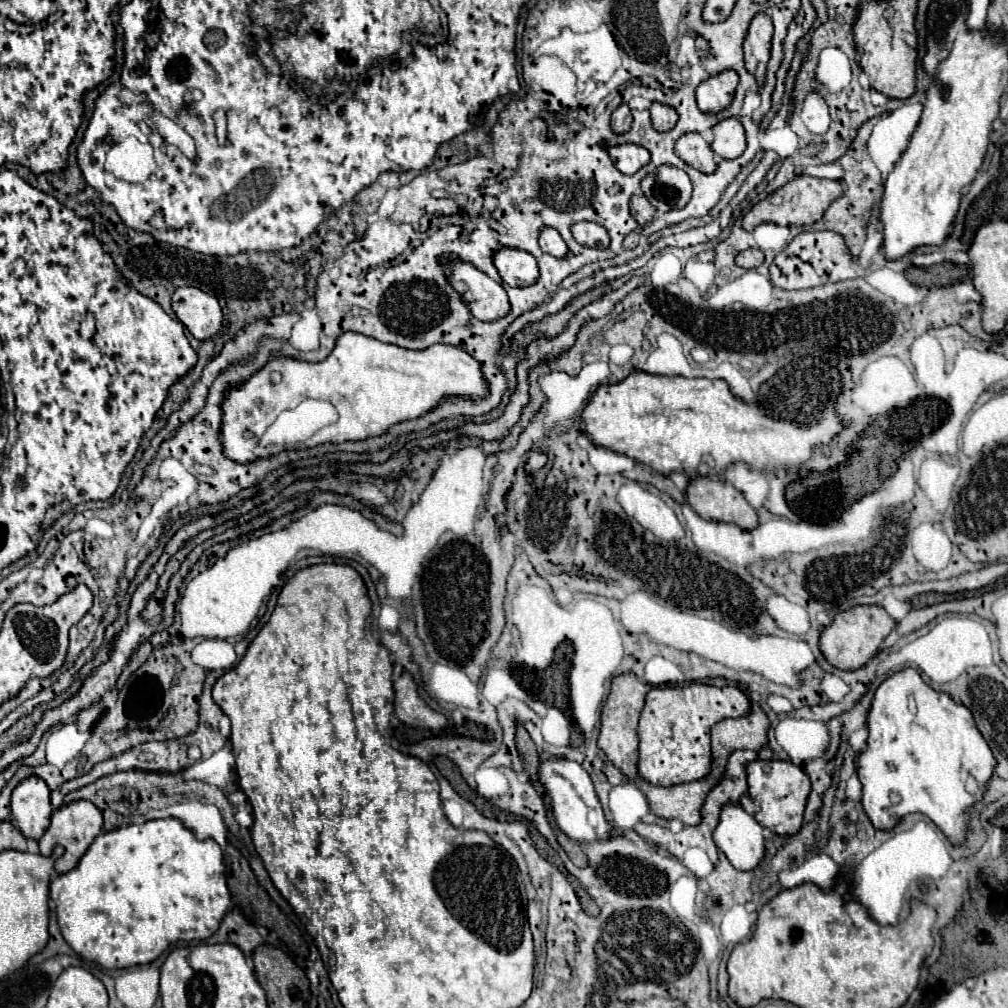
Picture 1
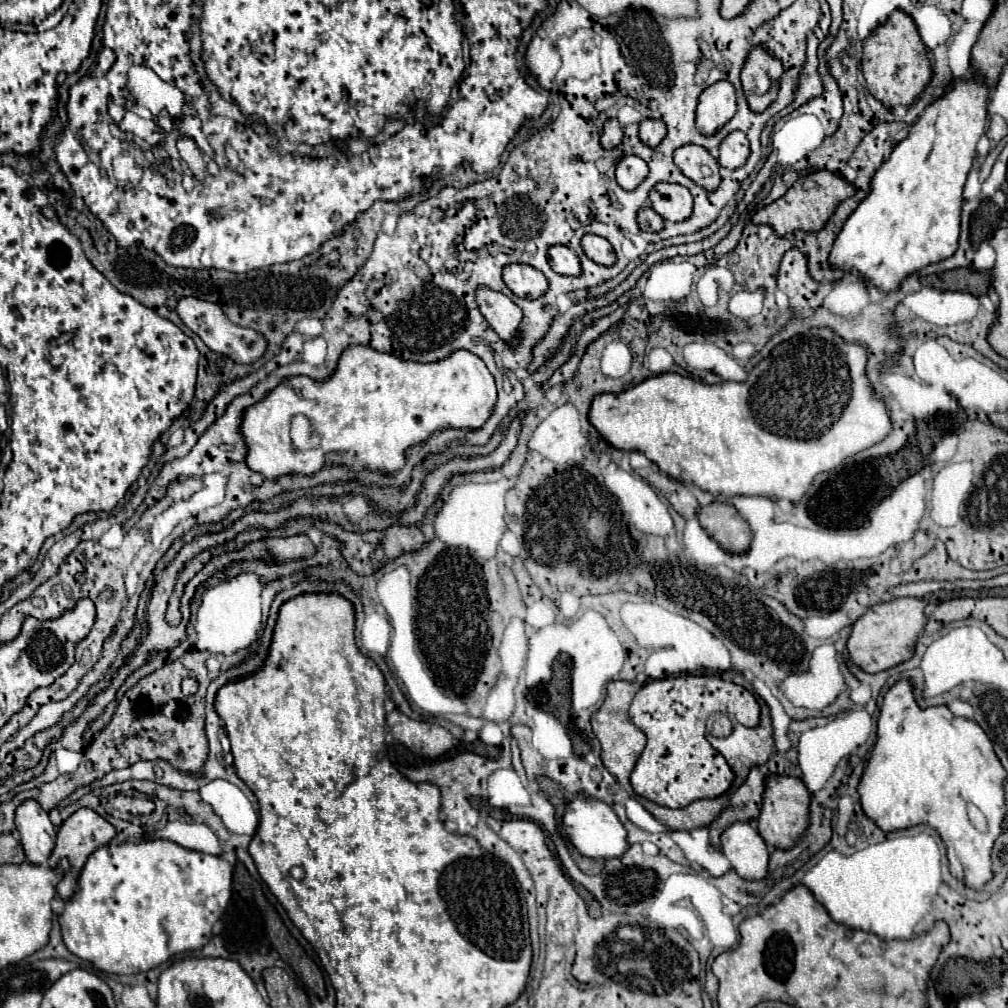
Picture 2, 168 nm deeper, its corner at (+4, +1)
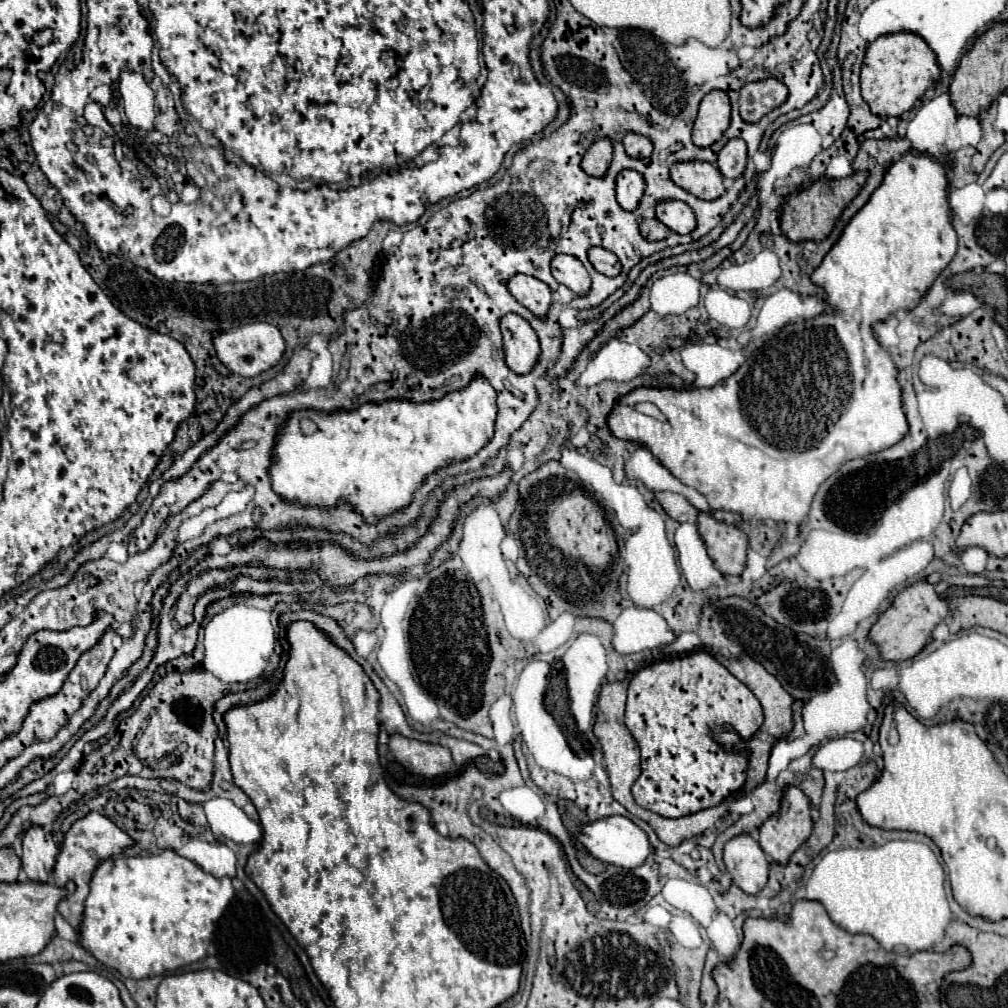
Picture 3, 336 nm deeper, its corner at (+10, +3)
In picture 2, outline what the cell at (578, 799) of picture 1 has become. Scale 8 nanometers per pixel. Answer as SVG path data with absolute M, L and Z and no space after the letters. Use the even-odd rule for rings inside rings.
M577 795L569 799L565 815L563 815L563 827L571 843L577 847L581 855L587 855L593 859L613 859L613 857L623 857L629 849L627 829L619 821L615 811L603 801L587 799L585 795Z

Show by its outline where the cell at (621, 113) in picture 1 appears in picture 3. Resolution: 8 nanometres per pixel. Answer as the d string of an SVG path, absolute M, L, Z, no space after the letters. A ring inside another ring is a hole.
M601 137L597 139L585 153L581 167L589 173L589 175L605 175L609 163L611 163L611 155L613 155L613 143L609 137Z

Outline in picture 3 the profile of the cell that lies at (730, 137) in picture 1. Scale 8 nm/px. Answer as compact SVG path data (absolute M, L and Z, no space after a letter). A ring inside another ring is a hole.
M729 139L727 145L721 149L717 167L727 179L737 179L747 165L747 145L743 139Z

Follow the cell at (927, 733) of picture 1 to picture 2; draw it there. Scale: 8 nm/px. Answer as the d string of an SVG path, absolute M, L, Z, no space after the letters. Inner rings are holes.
M901 679L883 697L881 715L877 721L877 743L875 749L871 751L869 765L859 783L859 797L865 815L887 833L909 829L919 823L933 827L947 847L951 875L971 889L983 889L985 883L993 879L991 853L995 841L1003 833L1007 817L1005 789L1003 789L1005 777L1007 773L999 757L993 753L993 743L975 721L955 717L945 705L921 709L913 699L911 681ZM967 803L975 805L985 815L987 831L979 831L971 823L967 815Z

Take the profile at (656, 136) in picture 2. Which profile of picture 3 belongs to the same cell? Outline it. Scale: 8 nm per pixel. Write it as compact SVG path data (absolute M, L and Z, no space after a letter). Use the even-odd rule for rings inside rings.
M633 131L625 133L625 137L623 137L623 145L625 145L627 155L631 155L631 157L641 157L641 159L643 159L643 157L649 157L651 151L653 151L653 143L651 143L651 139L647 139L645 135L633 133Z

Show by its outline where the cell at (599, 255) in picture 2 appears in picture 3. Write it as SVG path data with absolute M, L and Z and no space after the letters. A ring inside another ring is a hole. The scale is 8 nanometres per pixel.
M591 247L589 249L589 261L599 273L609 275L609 277L613 277L613 275L617 275L621 271L621 263L619 263L617 255L603 249L603 247Z

